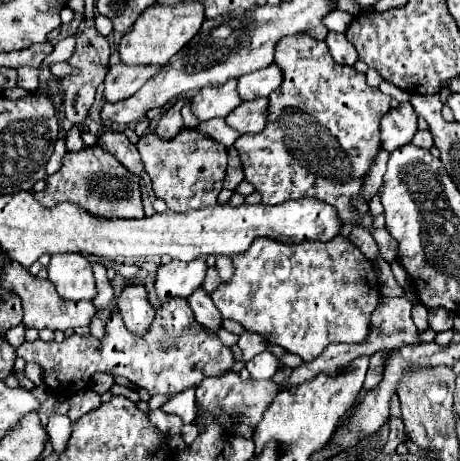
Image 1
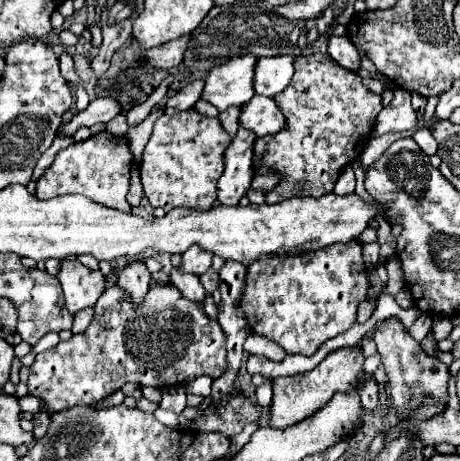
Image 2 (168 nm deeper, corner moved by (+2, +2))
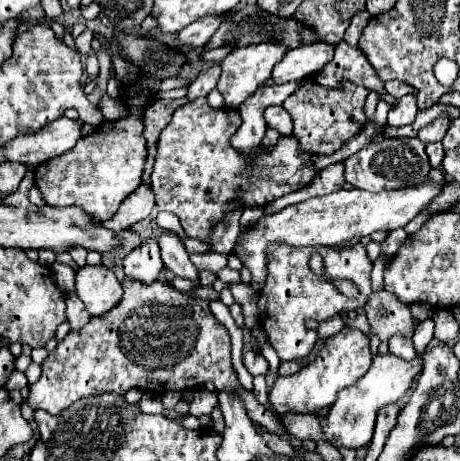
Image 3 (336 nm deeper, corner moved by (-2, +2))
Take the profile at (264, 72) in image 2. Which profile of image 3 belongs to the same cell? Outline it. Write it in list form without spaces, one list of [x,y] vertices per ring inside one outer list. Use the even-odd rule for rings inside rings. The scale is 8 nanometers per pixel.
[[[309,44],[293,48],[285,54],[285,58],[273,68],[271,82],[273,84],[285,84],[293,80],[303,80],[311,74],[317,74],[333,60],[335,46],[331,44]]]

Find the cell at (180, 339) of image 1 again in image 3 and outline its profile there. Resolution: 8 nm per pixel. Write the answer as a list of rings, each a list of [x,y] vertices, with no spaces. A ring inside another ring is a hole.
[[[125,278],[123,290],[125,290],[125,294],[121,298],[121,304],[117,304],[117,308],[113,308],[113,312],[107,312],[105,316],[91,318],[81,330],[71,330],[57,344],[57,348],[45,358],[45,362],[41,364],[43,374],[41,374],[39,382],[29,386],[27,402],[31,404],[33,410],[41,408],[49,414],[59,414],[61,410],[65,410],[73,402],[77,402],[85,396],[93,396],[93,394],[103,394],[103,392],[125,394],[131,388],[157,390],[157,392],[161,392],[161,390],[181,392],[185,388],[197,388],[197,386],[203,386],[205,382],[213,382],[217,390],[223,390],[223,388],[237,390],[245,402],[247,414],[253,422],[261,424],[271,434],[283,436],[285,440],[289,440],[289,436],[281,428],[281,422],[277,420],[277,416],[273,412],[269,412],[263,404],[259,404],[257,398],[253,396],[253,392],[247,392],[239,386],[237,374],[231,368],[229,334],[223,328],[223,324],[219,324],[215,320],[215,316],[209,312],[209,304],[203,298],[193,298],[185,292],[179,292],[169,282],[159,282],[159,280],[155,280],[151,284],[141,284],[139,280]],[[147,356],[159,356],[161,368],[149,370],[147,366],[155,366],[155,364],[145,364]]]

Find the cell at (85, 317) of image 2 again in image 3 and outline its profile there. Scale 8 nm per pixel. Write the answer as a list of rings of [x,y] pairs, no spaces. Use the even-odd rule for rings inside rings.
[[[75,294],[67,296],[67,320],[71,328],[83,328],[89,322],[89,314],[85,312],[85,306],[79,302]]]

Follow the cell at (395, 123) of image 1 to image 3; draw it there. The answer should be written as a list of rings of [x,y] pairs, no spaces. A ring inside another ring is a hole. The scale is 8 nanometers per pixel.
[[[407,94],[399,100],[395,100],[395,104],[391,106],[389,110],[389,116],[387,116],[387,126],[393,126],[393,128],[401,128],[401,126],[407,126],[415,120],[417,116],[417,104],[415,104],[415,96],[413,94]]]

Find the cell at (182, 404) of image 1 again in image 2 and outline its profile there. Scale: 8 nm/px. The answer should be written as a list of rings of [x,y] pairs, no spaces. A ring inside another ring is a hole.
[[[199,376],[191,382],[185,384],[185,392],[187,394],[199,394],[199,396],[209,396],[211,394],[211,384],[213,380],[209,376]]]

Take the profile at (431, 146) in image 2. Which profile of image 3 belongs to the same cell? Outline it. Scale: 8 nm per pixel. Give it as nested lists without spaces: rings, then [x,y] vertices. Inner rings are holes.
[[[441,142],[427,144],[427,156],[429,156],[431,166],[433,168],[439,168],[441,166],[441,160],[443,160],[443,144]]]

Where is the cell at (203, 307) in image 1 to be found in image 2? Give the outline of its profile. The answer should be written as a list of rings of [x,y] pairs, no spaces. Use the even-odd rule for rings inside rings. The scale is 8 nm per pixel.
[[[173,268],[173,272],[171,272],[171,284],[177,286],[187,300],[193,300],[197,304],[203,304],[203,300],[207,296],[207,292],[201,286],[199,278],[191,276],[191,274],[183,274],[179,268]]]

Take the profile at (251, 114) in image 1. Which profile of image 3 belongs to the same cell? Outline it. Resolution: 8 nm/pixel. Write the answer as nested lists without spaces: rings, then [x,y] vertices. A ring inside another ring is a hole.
[[[269,106],[265,110],[265,120],[267,120],[267,126],[275,128],[279,134],[283,134],[283,136],[293,134],[293,120],[283,106]]]

